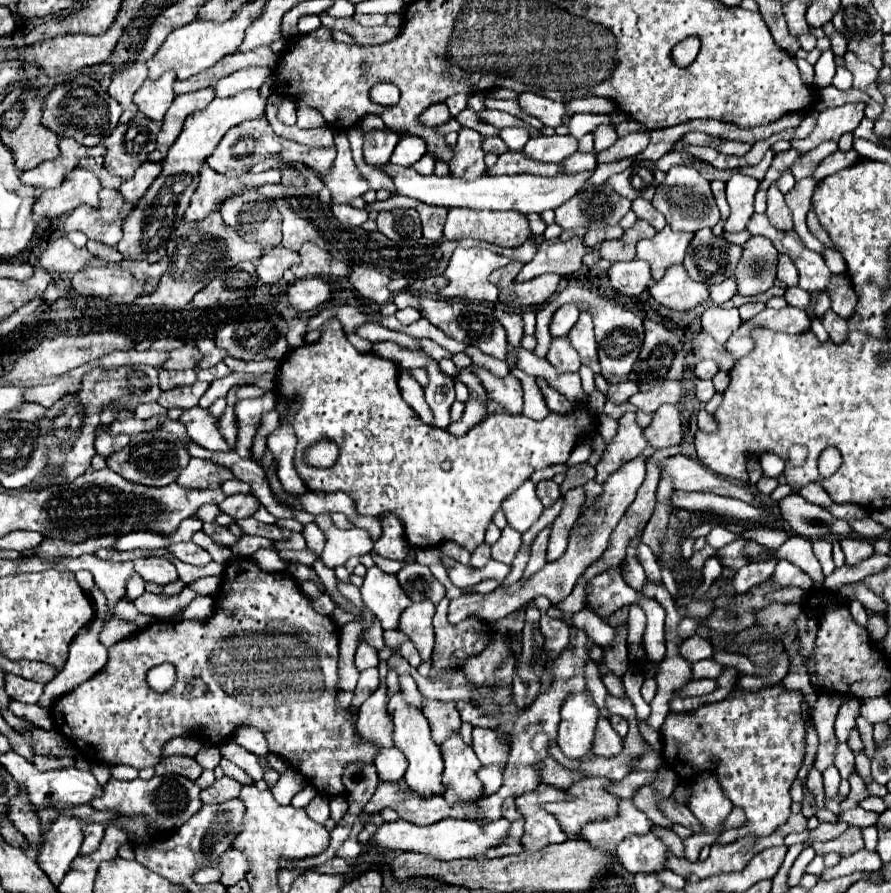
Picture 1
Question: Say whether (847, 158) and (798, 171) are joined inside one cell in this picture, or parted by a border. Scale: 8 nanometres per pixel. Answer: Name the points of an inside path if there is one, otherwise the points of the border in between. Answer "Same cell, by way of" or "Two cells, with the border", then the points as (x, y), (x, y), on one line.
Two cells, with the border (813, 177), (813, 174), (815, 174), (815, 172), (817, 171), (819, 164), (825, 158), (827, 158), (827, 156), (834, 154), (838, 149)

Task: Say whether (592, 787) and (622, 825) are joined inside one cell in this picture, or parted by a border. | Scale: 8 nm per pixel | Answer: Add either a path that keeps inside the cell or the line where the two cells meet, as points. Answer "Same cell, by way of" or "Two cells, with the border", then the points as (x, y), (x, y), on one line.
Two cells, with the border (580, 837), (582, 829), (591, 822), (609, 821), (616, 818), (620, 814), (622, 799)

